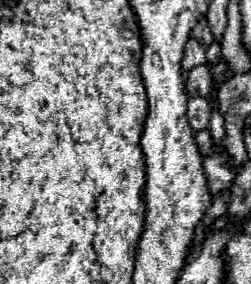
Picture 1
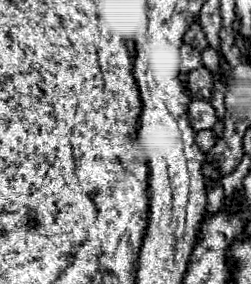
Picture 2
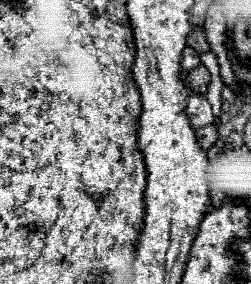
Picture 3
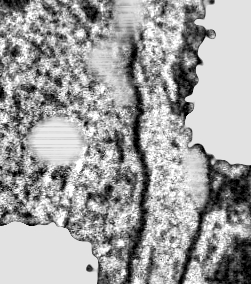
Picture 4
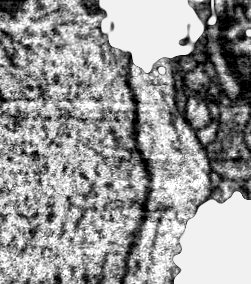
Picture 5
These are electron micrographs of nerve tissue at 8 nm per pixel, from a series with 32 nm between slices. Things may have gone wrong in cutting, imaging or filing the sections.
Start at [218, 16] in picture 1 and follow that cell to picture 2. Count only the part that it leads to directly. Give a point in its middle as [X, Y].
[210, 18]

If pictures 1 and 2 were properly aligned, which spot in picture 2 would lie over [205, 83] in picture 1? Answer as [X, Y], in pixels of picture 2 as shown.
[207, 87]

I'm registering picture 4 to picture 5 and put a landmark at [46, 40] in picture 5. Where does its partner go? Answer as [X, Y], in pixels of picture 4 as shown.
[49, 40]

